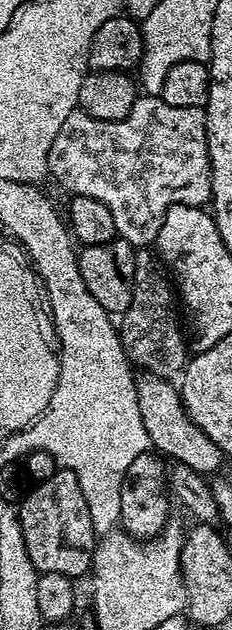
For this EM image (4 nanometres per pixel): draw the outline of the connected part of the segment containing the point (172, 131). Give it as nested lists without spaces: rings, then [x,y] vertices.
[[[142,95],[134,102],[132,111],[128,116],[119,121],[92,119],[92,115],[75,111],[68,115],[68,119],[64,119],[64,127],[60,127],[56,139],[52,139],[52,147],[48,151],[48,167],[50,168],[49,176],[51,178],[55,177],[67,189],[67,194],[75,197],[97,199],[100,203],[104,203],[104,207],[108,207],[113,221],[116,222],[116,231],[121,240],[135,247],[153,246],[158,239],[162,217],[171,207],[174,205],[197,205],[202,207],[210,201],[210,156],[208,155],[208,143],[206,142],[206,110],[205,108],[197,109],[196,107],[172,107],[172,103],[164,103],[161,96]]]

